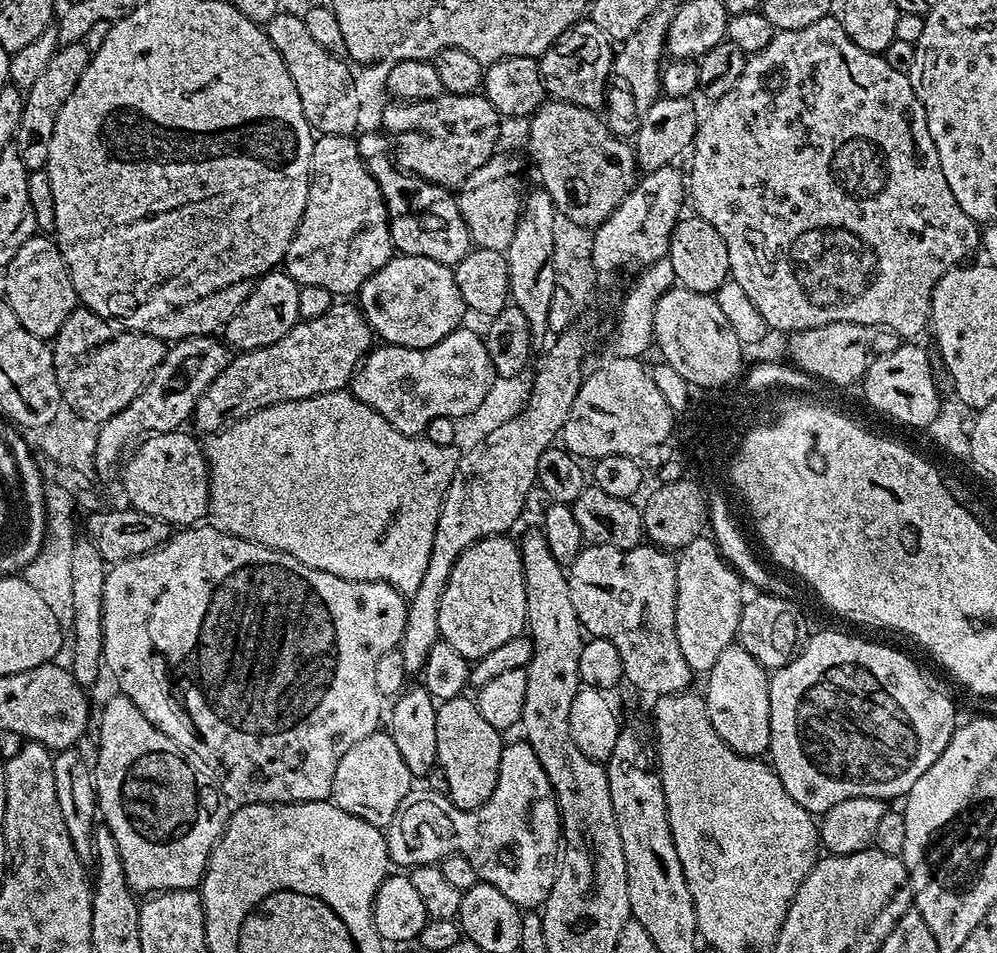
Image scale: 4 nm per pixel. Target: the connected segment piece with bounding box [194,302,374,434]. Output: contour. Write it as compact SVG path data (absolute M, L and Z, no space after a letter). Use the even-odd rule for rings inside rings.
M334 302L324 314L316 318L300 320L278 342L270 346L255 348L249 352L233 355L229 364L212 382L204 394L198 398L194 411L194 422L200 432L215 434L234 420L249 416L257 408L277 404L287 400L301 400L307 396L321 396L323 392L339 392L347 389L356 375L357 368L364 363L365 356L374 347L374 333L368 319L352 302Z

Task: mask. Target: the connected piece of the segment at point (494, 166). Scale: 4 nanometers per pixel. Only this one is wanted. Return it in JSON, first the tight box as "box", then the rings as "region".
{"box":[458,154,522,252],"region":[[[497,154],[478,166],[478,170],[474,170],[474,174],[470,174],[470,178],[459,185],[458,199],[462,218],[475,247],[504,252],[510,246],[522,211],[519,172],[520,164],[514,157]]]}

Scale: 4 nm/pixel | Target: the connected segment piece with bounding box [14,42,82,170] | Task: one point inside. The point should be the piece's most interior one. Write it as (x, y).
(44, 101)

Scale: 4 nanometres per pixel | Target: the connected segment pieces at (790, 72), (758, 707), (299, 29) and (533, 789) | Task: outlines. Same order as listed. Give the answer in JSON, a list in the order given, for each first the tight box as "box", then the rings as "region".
[{"box":[686,18,981,338],"region":[[[825,18],[814,22],[810,26],[802,26],[798,30],[786,30],[785,32],[777,31],[772,37],[772,41],[766,46],[762,46],[762,50],[751,53],[744,61],[744,69],[738,78],[738,82],[734,82],[734,86],[730,86],[730,90],[726,90],[726,94],[722,94],[711,105],[712,109],[708,113],[703,113],[702,119],[696,125],[696,139],[693,140],[690,149],[690,157],[692,156],[692,169],[686,172],[686,192],[690,197],[690,204],[693,204],[695,215],[701,216],[706,222],[710,222],[710,226],[714,226],[714,230],[718,230],[718,234],[722,234],[722,242],[726,242],[726,254],[730,258],[730,266],[728,267],[731,279],[738,282],[738,286],[742,286],[742,290],[746,290],[746,295],[750,297],[750,302],[754,302],[754,306],[758,306],[758,314],[762,314],[762,318],[768,323],[769,329],[780,331],[780,334],[797,332],[798,330],[806,330],[814,326],[826,326],[830,322],[850,322],[851,324],[859,324],[861,326],[869,326],[868,324],[877,324],[880,328],[889,328],[892,332],[904,336],[900,338],[916,338],[920,331],[927,329],[930,324],[932,314],[932,290],[936,283],[942,279],[947,272],[953,268],[963,265],[969,259],[968,255],[973,251],[977,251],[981,229],[978,227],[977,221],[971,220],[962,210],[962,206],[958,206],[958,202],[954,198],[954,194],[950,194],[950,186],[946,186],[946,178],[940,169],[940,163],[936,157],[936,147],[930,138],[930,130],[926,126],[926,118],[922,106],[918,102],[918,98],[914,94],[914,90],[908,81],[908,73],[894,70],[894,66],[890,66],[885,62],[883,55],[867,52],[858,46],[854,46],[854,42],[844,32],[844,27],[840,25],[839,19]]]},{"box":[702,642,770,758],"region":[[[733,642],[726,646],[718,654],[718,662],[706,673],[708,680],[708,689],[702,692],[704,706],[708,710],[708,717],[718,730],[718,736],[722,738],[728,746],[734,749],[740,756],[751,756],[760,758],[768,752],[768,743],[770,742],[770,679],[769,669],[763,668],[739,642]]]},{"box":[266,11,361,136],"region":[[[277,11],[266,21],[266,31],[274,50],[282,62],[286,62],[290,78],[294,78],[294,90],[298,90],[298,98],[302,98],[302,114],[306,114],[306,122],[312,127],[313,133],[352,136],[361,127],[361,97],[358,95],[353,69],[348,69],[349,61],[318,46],[310,30],[306,30],[303,19],[289,12]]]},{"box":[456,743,562,910],"region":[[[505,743],[494,794],[482,806],[461,810],[456,824],[460,824],[458,853],[474,866],[483,883],[502,890],[521,910],[543,905],[562,856],[562,815],[556,791],[531,745]]]}]

